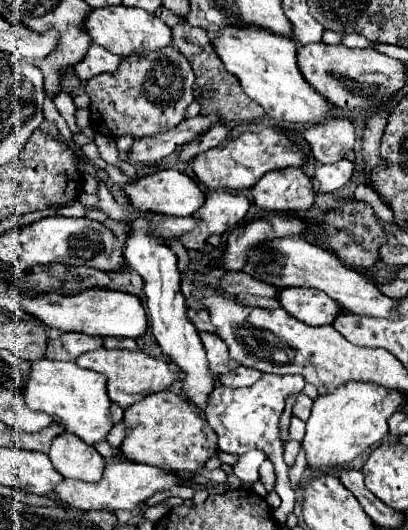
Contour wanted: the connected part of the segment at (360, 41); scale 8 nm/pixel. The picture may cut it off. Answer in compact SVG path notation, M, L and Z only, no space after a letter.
M345 35L343 37L343 45L347 45L347 47L375 47L377 43L375 41L367 41L365 37L361 37L361 35Z

